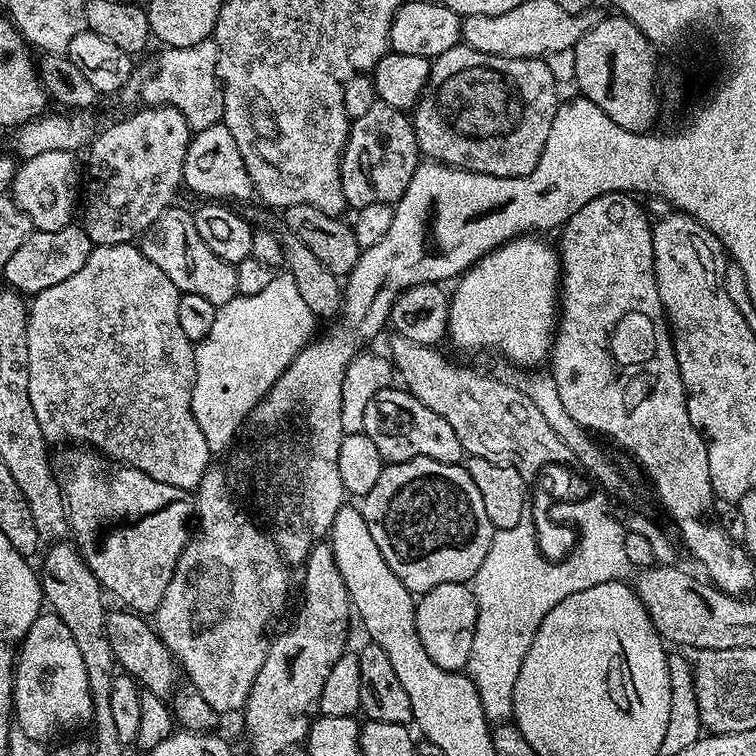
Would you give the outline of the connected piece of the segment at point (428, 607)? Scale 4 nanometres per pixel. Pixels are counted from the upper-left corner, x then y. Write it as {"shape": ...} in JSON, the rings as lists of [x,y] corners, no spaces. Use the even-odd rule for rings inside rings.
{"shape":[[[467,583],[443,584],[423,593],[416,600],[416,629],[422,646],[442,670],[458,672],[468,667],[470,646],[474,642],[474,630],[478,622],[478,606]]]}

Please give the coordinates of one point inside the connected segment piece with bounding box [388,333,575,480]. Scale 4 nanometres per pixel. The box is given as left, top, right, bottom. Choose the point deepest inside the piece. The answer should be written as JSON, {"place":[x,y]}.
{"place":[496,421]}

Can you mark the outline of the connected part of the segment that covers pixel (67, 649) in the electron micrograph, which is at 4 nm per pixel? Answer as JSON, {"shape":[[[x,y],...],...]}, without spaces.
{"shape":[[[48,610],[45,611],[34,622],[34,626],[30,626],[30,630],[24,635],[24,639],[18,645],[18,655],[14,661],[14,679],[12,682],[12,706],[14,709],[14,724],[22,734],[26,734],[26,738],[34,738],[41,742],[48,742],[51,736],[60,736],[63,732],[72,732],[75,728],[80,728],[89,723],[92,719],[92,699],[88,693],[88,683],[86,682],[86,666],[82,666],[82,653],[78,651],[78,646],[74,643],[74,638],[70,634],[70,630],[66,626],[66,622],[62,622],[62,618],[58,618],[56,613]]]}

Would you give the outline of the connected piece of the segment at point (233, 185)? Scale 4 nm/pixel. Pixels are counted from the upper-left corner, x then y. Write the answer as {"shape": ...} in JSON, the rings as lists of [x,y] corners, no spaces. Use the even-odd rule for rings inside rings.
{"shape":[[[223,122],[206,126],[206,130],[193,135],[188,143],[182,184],[185,189],[189,188],[204,196],[200,198],[207,198],[212,202],[253,199],[254,189],[250,174],[246,174],[246,162],[242,162],[242,154],[238,154],[238,142],[234,142],[234,134],[230,134]]]}

